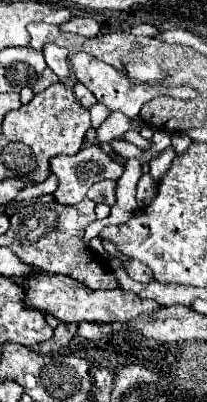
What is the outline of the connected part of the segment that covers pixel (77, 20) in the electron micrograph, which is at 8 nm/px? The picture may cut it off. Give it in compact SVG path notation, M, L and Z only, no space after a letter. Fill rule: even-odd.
M74 17L68 23L62 23L60 29L82 35L82 37L96 37L100 31L100 25L92 17Z

